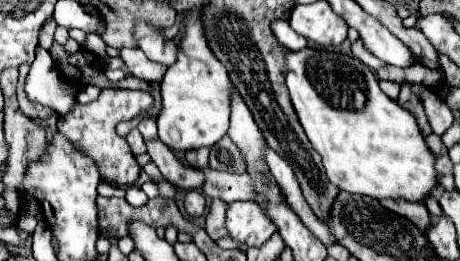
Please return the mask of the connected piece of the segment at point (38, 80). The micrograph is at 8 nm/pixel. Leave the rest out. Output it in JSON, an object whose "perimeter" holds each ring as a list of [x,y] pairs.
{"perimeter":[[[41,47],[37,49],[35,61],[31,63],[29,75],[25,79],[25,93],[29,101],[55,107],[59,115],[71,111],[71,107],[75,107],[77,103],[77,97],[65,89],[49,51]]]}

